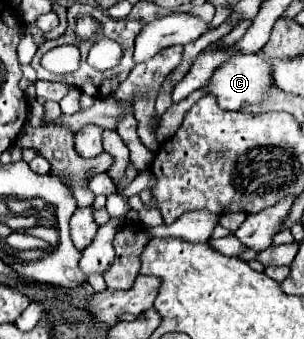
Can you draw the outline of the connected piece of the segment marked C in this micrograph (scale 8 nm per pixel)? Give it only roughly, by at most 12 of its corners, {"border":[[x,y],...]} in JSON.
{"border":[[233,56],[201,86],[223,110],[263,100],[271,66]]}

